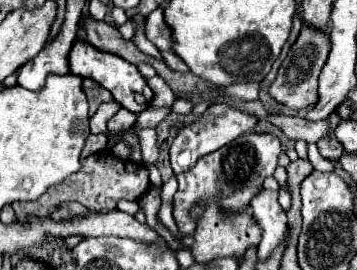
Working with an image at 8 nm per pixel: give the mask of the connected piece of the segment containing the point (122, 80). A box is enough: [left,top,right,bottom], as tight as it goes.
[69,39,153,113]

